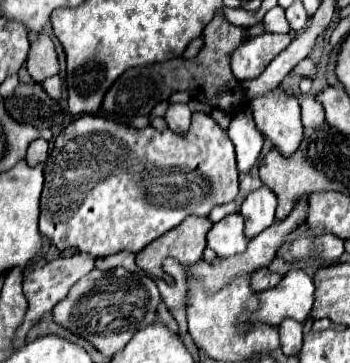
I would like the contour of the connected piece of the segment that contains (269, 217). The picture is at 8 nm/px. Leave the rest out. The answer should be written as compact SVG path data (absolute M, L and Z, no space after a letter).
M260 187L252 191L240 209L240 215L246 219L246 235L254 237L268 229L274 223L276 211L276 195L268 187Z

